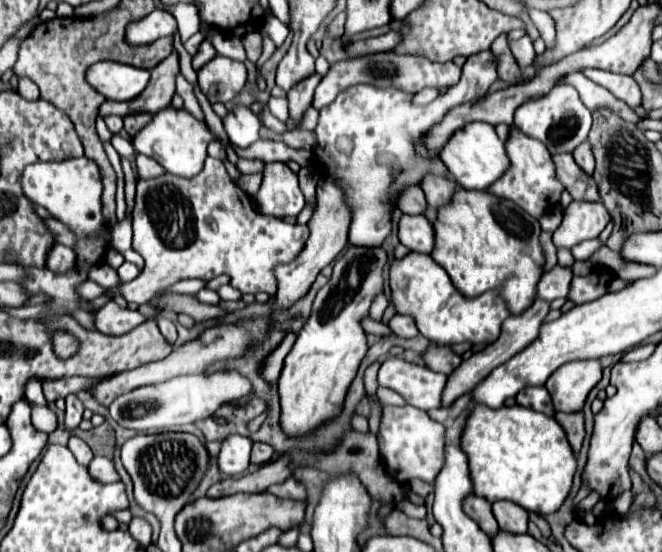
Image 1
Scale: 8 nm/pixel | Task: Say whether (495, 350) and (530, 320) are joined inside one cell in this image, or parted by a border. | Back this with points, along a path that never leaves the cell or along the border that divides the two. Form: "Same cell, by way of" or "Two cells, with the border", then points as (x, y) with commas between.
Same cell, by way of (515, 337)

